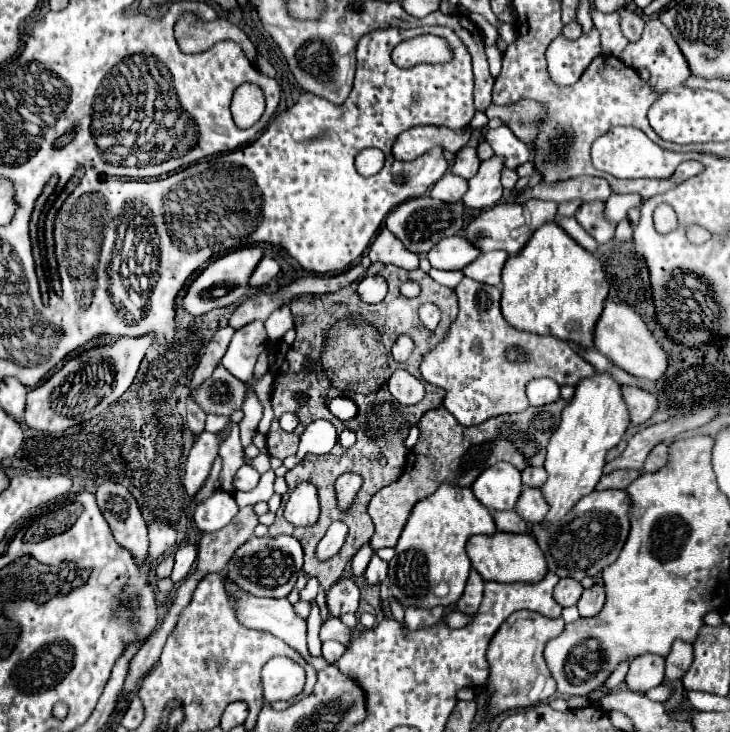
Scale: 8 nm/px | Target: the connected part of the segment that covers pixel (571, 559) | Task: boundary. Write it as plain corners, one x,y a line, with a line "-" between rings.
592,491
590,495
582,497
578,505
574,505
574,509
566,517
562,517
562,521
556,521
554,525
534,525
532,537
546,555
548,569
558,577
572,577
578,581
582,581
584,577
596,577
618,557
626,543
630,531
628,509
630,499
626,497
626,491

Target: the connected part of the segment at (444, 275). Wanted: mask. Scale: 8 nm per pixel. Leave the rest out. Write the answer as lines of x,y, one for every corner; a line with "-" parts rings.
430,269
430,277
432,277
436,283
440,283
440,285
444,285
444,287
448,287
448,289
456,289
456,285
462,281
464,273
462,273
462,271
440,271
440,269

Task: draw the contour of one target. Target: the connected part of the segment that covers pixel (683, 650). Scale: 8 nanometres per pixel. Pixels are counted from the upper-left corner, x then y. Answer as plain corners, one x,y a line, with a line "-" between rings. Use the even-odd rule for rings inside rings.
674,641
674,647
670,655
666,657
666,679
682,679
686,671
690,669
694,655
692,655
692,645
684,641

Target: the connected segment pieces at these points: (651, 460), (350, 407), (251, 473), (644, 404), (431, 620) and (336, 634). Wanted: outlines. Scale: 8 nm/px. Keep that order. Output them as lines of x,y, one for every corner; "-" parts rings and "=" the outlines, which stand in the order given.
660,443
660,445
656,445
656,447
650,451
650,455
646,457
644,471
648,471
648,473
654,473
654,471
662,469
662,467
666,465
666,461
668,461
668,445
=
332,399
332,401
328,403
328,407
330,407
330,411
332,411
338,419
342,419
342,421
354,417
356,411
358,411
358,409
356,409
356,403
350,401
350,399
=
242,465
234,477
234,489
236,491
252,491
258,485
260,473
250,467
250,465
=
622,387
622,393
624,393
624,401
630,409
632,425
642,425
654,415
658,401
652,393
642,391
638,387
=
434,607
434,609
408,609
404,623
410,629
424,629
430,625
436,625
444,615
442,607
=
332,617
332,619
328,619
328,621
322,625
322,629
320,629
320,641
334,639
334,641
338,641
338,643
342,643
342,645
348,645
348,643
350,643
350,633
352,633
350,627
346,627
340,619

